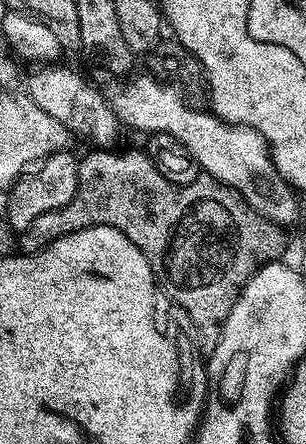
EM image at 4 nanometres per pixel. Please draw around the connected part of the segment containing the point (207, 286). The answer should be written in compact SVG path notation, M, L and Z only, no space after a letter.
M138 150L138 152L90 152L85 157L84 155L78 162L78 189L72 198L72 202L68 202L68 206L57 208L56 210L48 210L48 214L40 214L40 218L36 218L36 222L32 222L32 226L28 226L17 237L16 244L23 253L33 254L42 252L49 246L53 240L64 238L68 234L72 234L76 230L84 230L91 228L97 224L107 224L116 230L120 230L124 235L132 241L138 249L148 258L148 262L154 271L154 278L159 285L164 289L167 296L175 305L178 304L186 311L185 319L198 327L198 332L203 336L207 342L213 342L218 339L218 333L222 330L223 322L228 318L228 314L232 310L232 306L238 301L238 295L242 292L242 285L247 284L254 273L259 272L266 264L273 264L283 259L282 251L286 248L286 236L279 225L266 220L263 216L253 212L238 193L233 192L228 186L224 186L218 180L211 180L209 178L199 178L193 180L191 184L173 184L168 182L168 178L164 178L164 174L160 174L160 170L150 161L149 156L145 151Z

